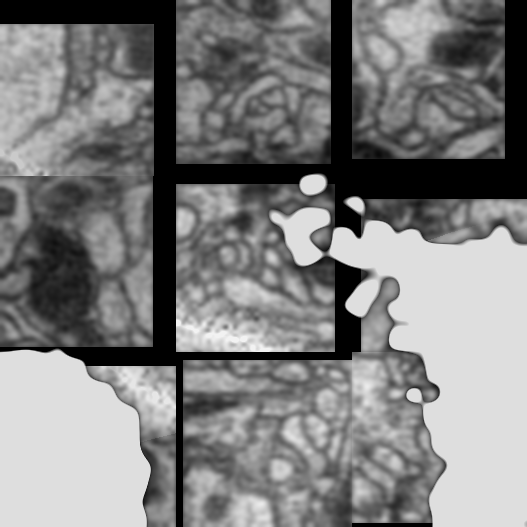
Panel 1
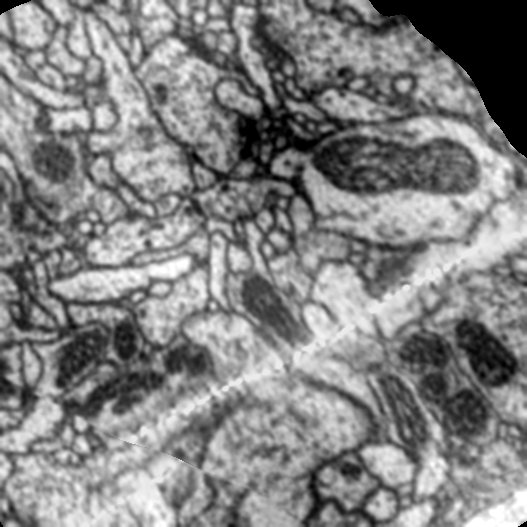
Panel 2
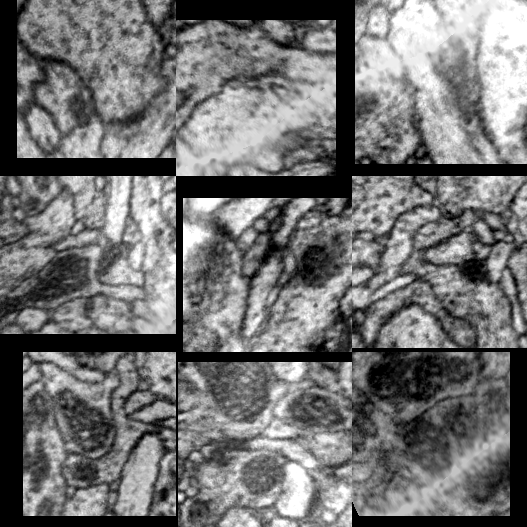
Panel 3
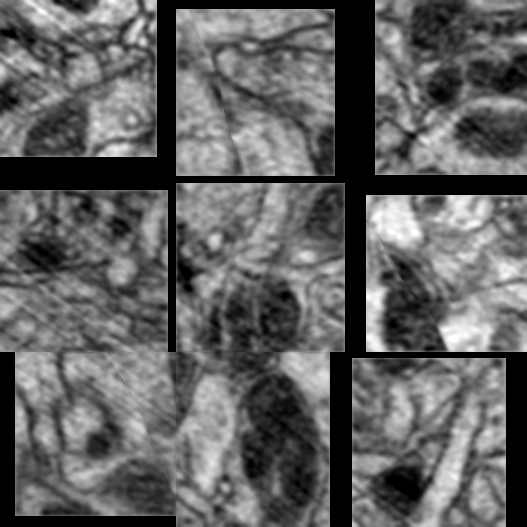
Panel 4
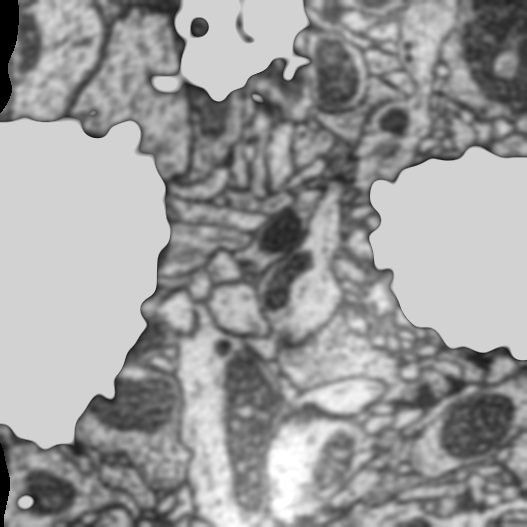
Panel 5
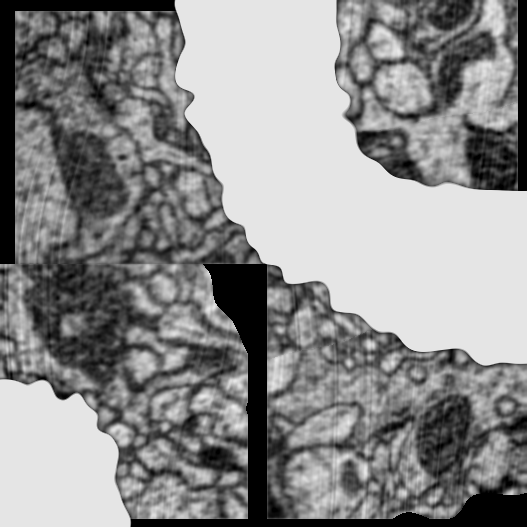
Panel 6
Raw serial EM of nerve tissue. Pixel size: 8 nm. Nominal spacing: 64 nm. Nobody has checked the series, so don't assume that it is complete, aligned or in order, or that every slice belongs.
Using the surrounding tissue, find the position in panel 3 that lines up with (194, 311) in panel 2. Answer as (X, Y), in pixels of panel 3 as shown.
(75, 210)

